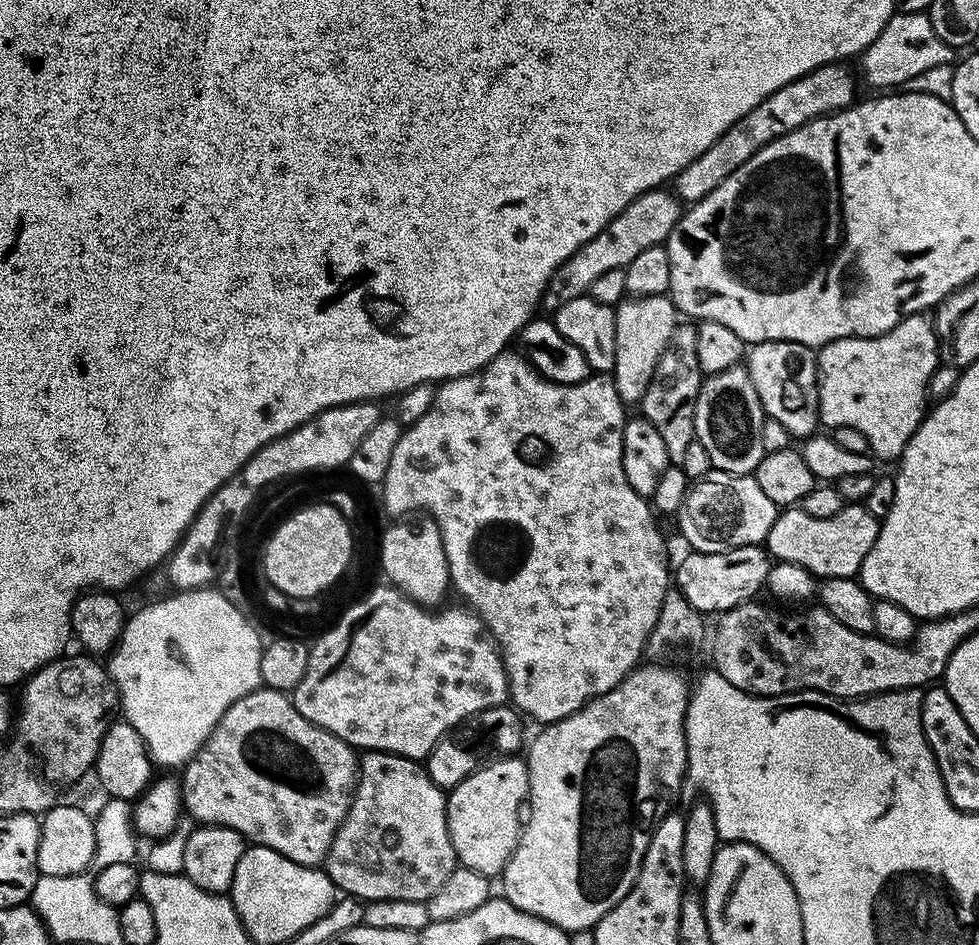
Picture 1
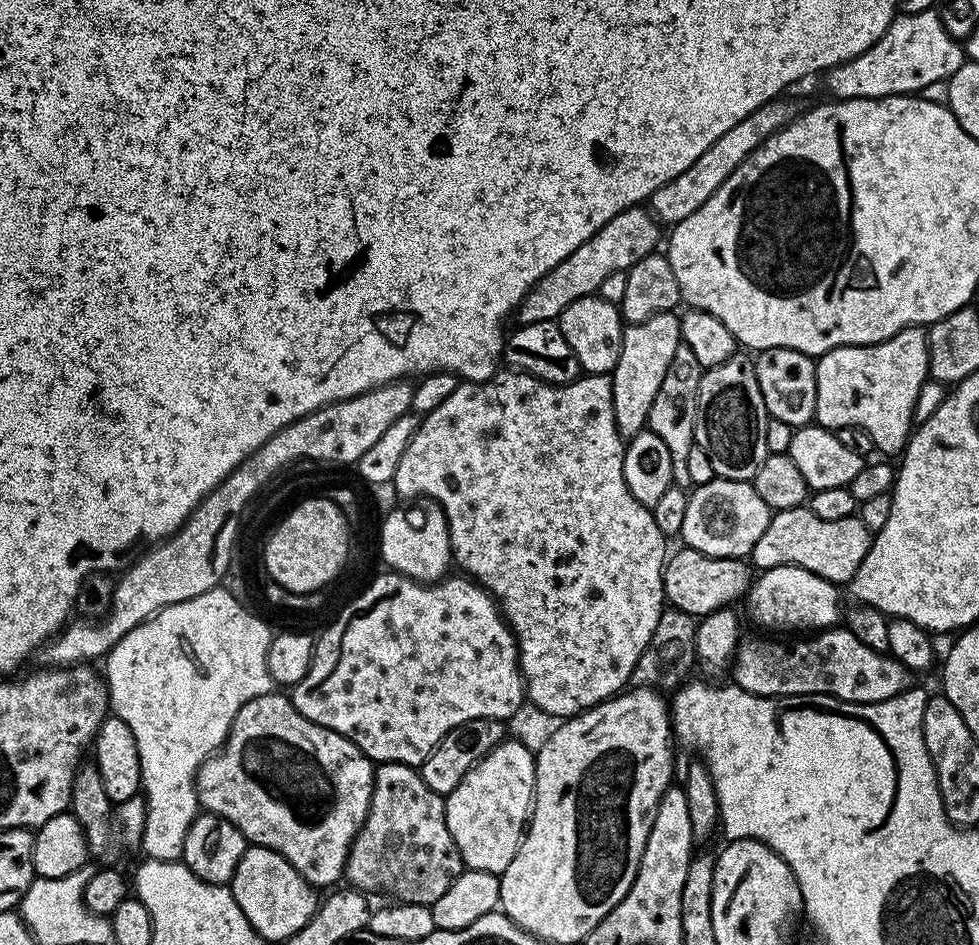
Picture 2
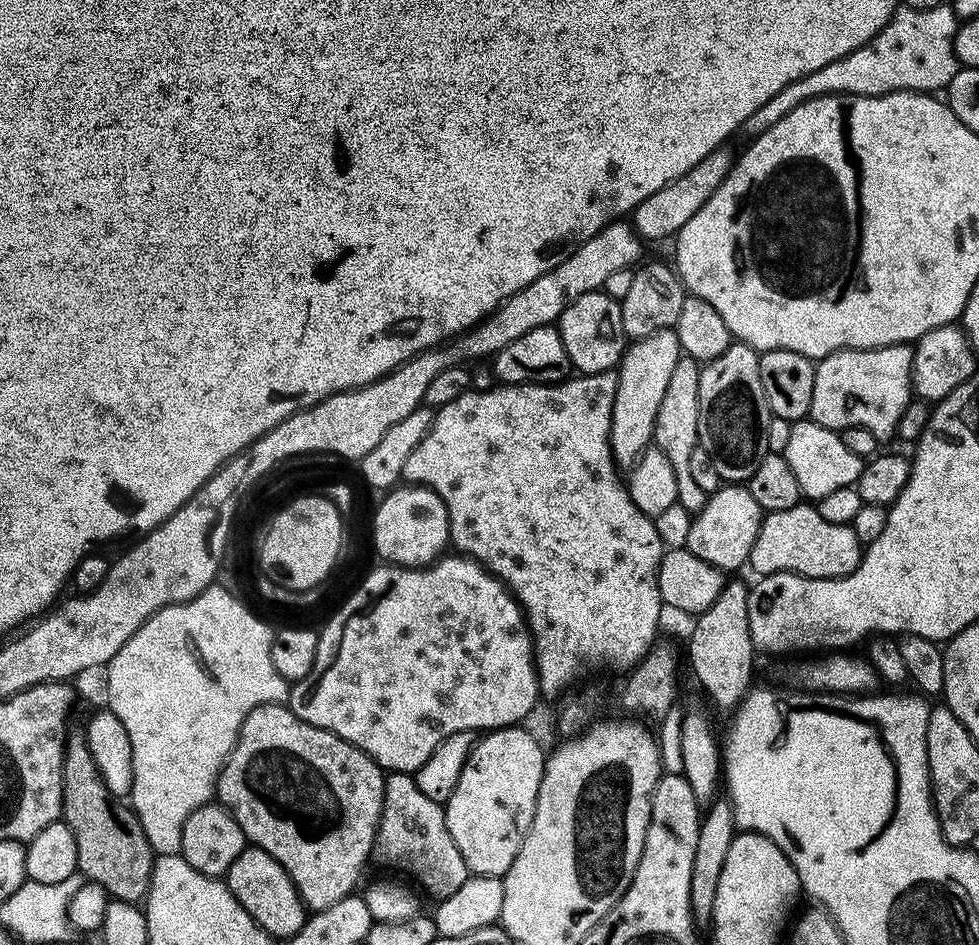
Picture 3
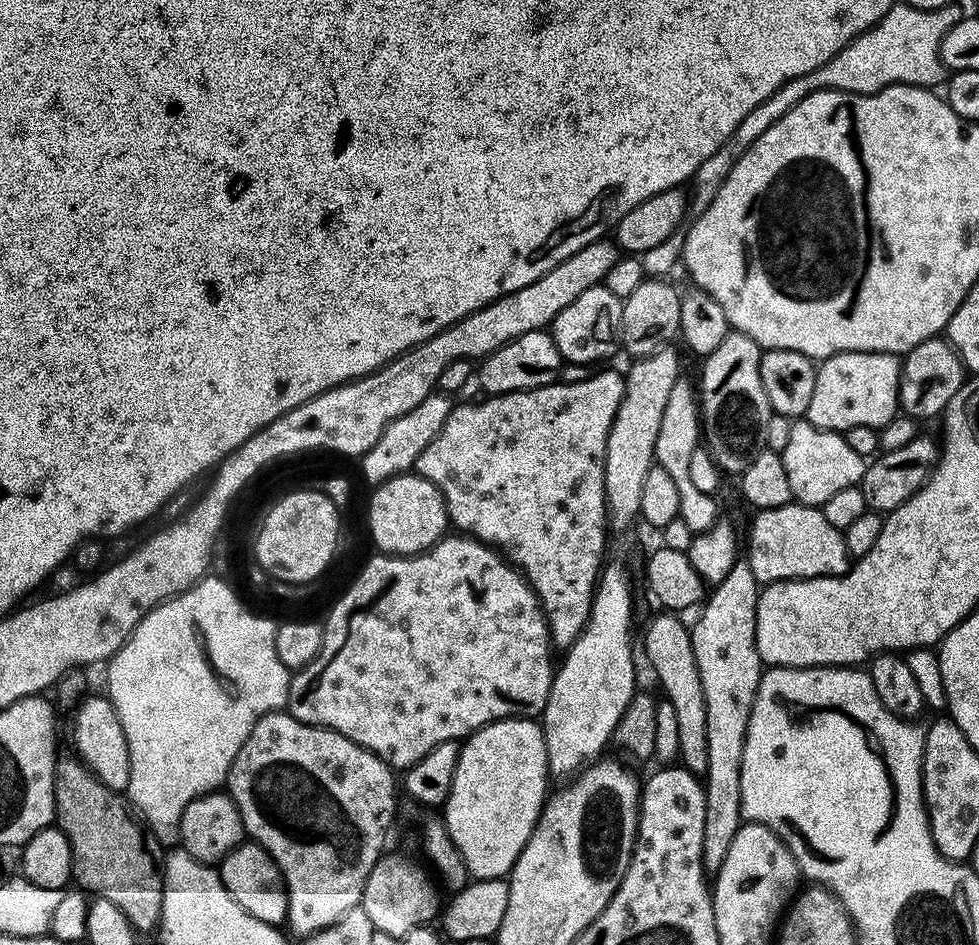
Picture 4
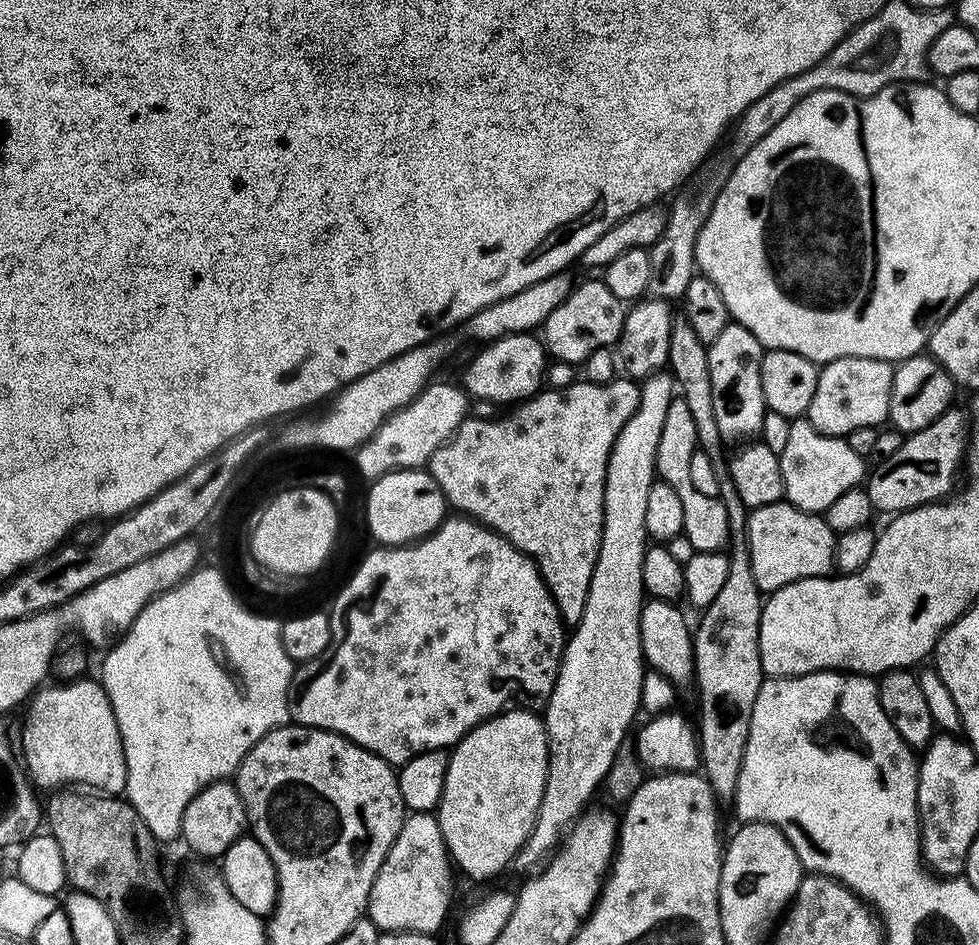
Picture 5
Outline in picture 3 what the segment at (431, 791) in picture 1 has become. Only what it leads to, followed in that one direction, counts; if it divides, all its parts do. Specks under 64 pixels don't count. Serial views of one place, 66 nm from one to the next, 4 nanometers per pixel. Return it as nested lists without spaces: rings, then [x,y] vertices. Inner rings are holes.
[[[393,772],[385,779],[384,809],[371,859],[384,868],[397,868],[413,876],[437,901],[454,894],[470,875],[458,846],[454,846],[454,838],[450,838],[444,808],[434,802],[434,798],[426,798],[426,794],[418,790],[415,775],[407,772]]]

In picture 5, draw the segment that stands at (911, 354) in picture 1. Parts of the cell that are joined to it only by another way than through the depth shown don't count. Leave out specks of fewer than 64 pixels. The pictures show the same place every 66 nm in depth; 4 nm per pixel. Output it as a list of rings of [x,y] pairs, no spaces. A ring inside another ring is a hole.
[[[847,356],[830,361],[819,369],[818,386],[806,419],[822,434],[841,438],[858,426],[883,425],[888,420],[893,371],[889,361],[874,358]]]

